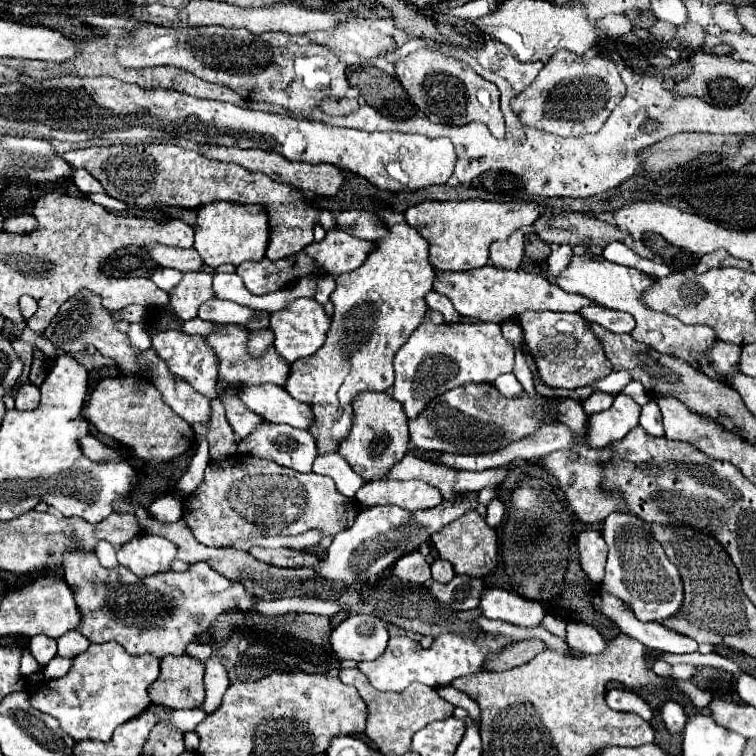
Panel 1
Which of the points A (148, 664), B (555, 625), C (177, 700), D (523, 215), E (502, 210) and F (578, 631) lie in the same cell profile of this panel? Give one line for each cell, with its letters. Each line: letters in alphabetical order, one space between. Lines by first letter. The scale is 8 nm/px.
A
B
C
D E
F

